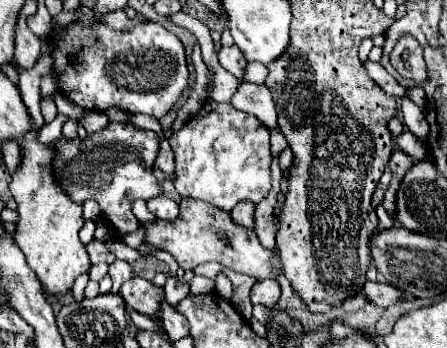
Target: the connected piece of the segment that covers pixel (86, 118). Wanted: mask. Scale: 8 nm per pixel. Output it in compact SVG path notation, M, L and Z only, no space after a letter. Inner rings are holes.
M87 111L81 119L81 125L85 127L85 131L91 135L91 133L97 133L101 131L101 127L105 127L109 123L107 115L105 113L99 113L99 111Z

